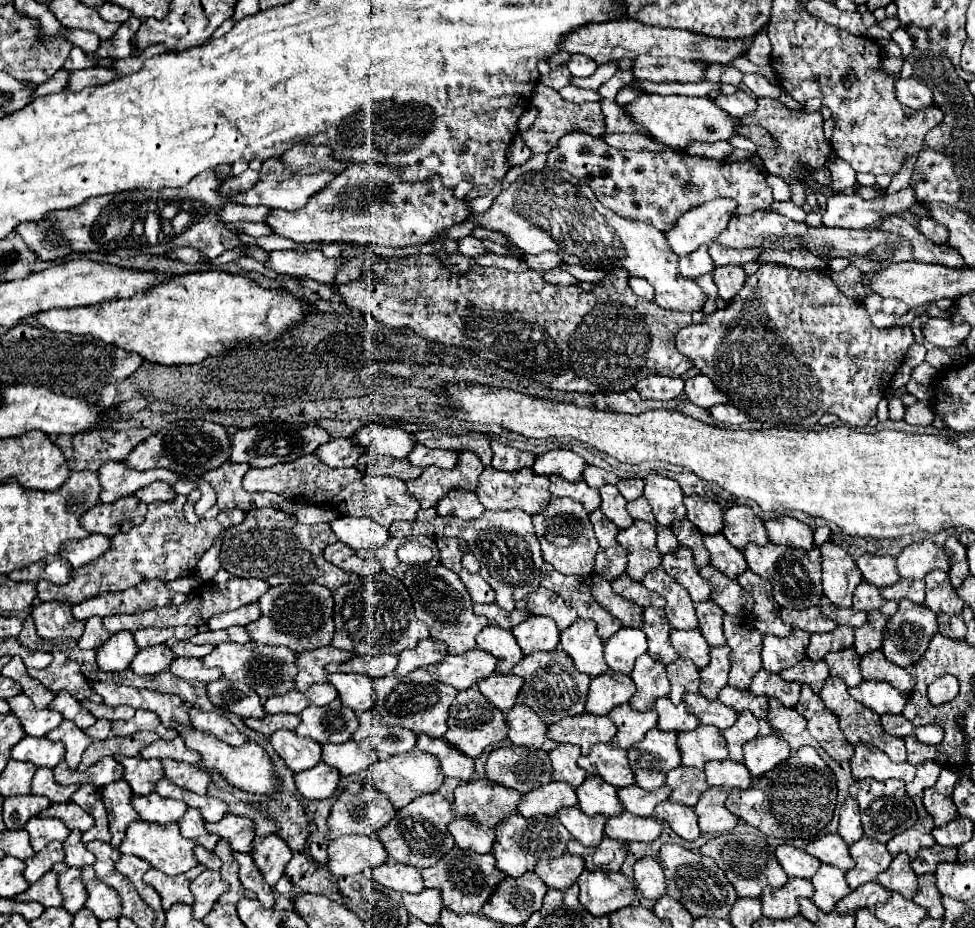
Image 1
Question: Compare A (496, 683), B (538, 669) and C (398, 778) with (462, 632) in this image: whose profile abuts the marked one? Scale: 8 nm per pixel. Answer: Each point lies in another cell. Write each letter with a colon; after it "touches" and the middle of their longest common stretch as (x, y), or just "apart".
A: apart
B: apart
C: apart

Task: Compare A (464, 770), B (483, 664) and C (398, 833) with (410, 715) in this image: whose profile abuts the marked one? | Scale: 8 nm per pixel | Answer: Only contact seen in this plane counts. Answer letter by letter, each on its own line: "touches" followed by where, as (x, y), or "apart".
A: touches (430, 736)
B: touches (441, 681)
C: apart

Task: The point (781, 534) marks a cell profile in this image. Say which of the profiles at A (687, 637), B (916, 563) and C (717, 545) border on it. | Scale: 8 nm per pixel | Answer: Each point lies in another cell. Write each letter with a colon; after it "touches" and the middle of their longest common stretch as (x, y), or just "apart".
A: apart
B: apart
C: apart

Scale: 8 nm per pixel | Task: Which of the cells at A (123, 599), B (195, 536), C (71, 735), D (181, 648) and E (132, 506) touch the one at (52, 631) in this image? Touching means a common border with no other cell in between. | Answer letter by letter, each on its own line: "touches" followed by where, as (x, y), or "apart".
A: touches (74, 616)
B: touches (57, 601)
C: apart
D: apart
E: apart

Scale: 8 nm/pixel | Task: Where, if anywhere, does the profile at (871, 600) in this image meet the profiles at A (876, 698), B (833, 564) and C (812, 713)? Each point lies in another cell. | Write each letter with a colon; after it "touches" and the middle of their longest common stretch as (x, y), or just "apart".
A: apart
B: touches (853, 591)
C: apart

